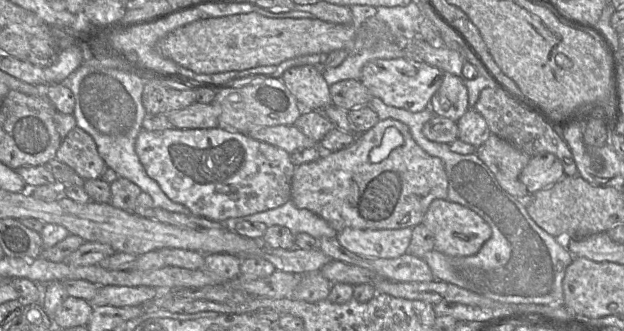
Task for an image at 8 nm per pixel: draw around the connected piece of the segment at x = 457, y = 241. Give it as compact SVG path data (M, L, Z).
M448 199L433 200L422 222L434 235L434 249L449 256L471 256L491 237L489 224L476 212Z

